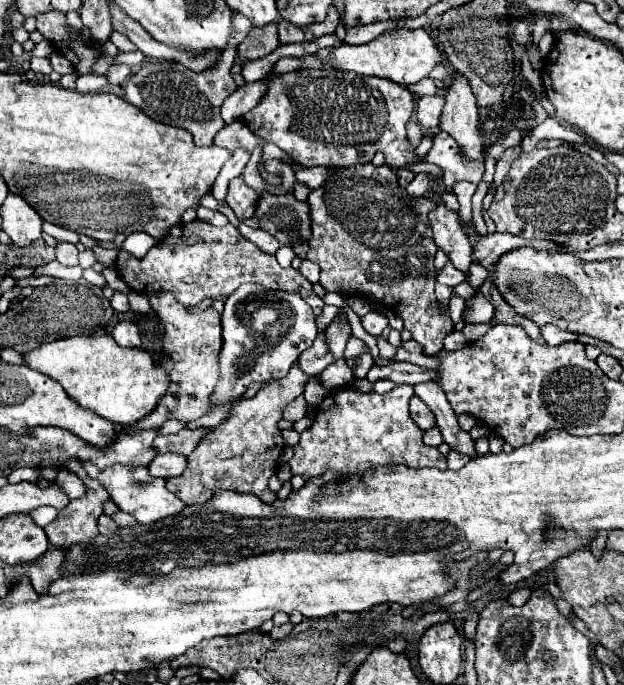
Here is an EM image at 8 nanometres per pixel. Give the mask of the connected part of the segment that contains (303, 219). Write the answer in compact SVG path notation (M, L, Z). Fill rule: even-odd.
M261 192L253 218L259 220L261 230L273 234L279 244L291 246L299 240L309 240L311 210L309 204L297 200L293 192L281 196Z

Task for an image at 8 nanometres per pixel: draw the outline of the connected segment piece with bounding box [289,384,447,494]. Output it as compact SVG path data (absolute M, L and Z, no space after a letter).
M397 386L393 392L387 394L363 394L355 388L341 388L337 392L331 392L323 398L315 412L315 422L301 432L301 440L297 446L293 446L293 458L289 460L291 474L301 476L303 480L311 480L315 476L325 474L327 470L341 470L343 474L349 474L349 482L341 486L341 494L349 490L349 486L361 486L361 474L373 466L389 464L405 464L411 468L423 468L423 466L435 466L439 470L447 470L447 458L441 456L441 452L433 446L427 446L423 442L423 430L417 428L417 424L409 416L409 400L413 396L413 386Z

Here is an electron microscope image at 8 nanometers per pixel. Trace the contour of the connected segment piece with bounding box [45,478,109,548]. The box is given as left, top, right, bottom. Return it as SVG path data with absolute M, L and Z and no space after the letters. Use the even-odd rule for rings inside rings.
M83 478L83 484L87 486L87 492L85 496L77 498L77 500L71 500L67 508L63 508L57 518L53 522L49 522L45 526L45 534L49 538L49 542L53 546L61 546L61 548L67 548L71 546L73 542L91 542L93 538L97 538L99 530L97 530L97 520L99 516L103 514L103 502L109 500L109 490L105 490L101 486L101 482L97 482L97 478Z

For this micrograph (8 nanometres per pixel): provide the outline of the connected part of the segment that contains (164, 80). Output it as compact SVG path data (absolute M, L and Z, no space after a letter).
M233 44L229 46L229 50L221 54L221 58L213 68L207 68L203 72L193 72L177 62L167 62L167 60L145 62L139 72L129 76L125 86L125 100L129 100L129 104L133 106L139 106L147 116L151 116L157 122L189 130L193 134L195 144L207 146L213 142L213 136L225 126L219 114L221 102L237 88L235 80L229 74L235 54L237 54L237 46Z

